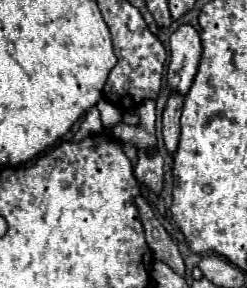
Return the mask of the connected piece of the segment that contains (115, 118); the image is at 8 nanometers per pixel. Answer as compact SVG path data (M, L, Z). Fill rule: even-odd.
M102 98L96 106L98 106L98 110L100 110L100 118L102 118L102 124L104 124L106 128L122 122L122 112L120 112L114 104L110 104L108 100Z

